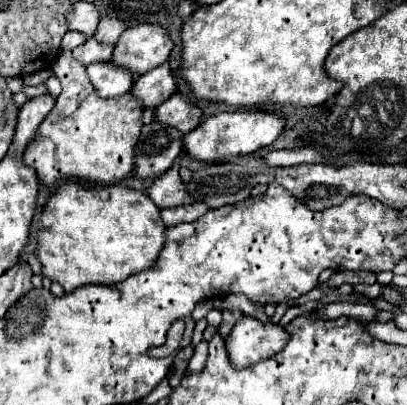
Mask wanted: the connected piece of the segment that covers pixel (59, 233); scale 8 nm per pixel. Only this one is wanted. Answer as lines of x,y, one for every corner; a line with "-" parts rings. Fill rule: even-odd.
66,182
44,204
38,220
36,256
42,264
42,274
52,282
58,282
66,292
72,292
86,284
122,282
128,276
150,268
164,246
164,232
166,226
160,218
160,208
154,206
144,192
120,184
82,186
78,182

